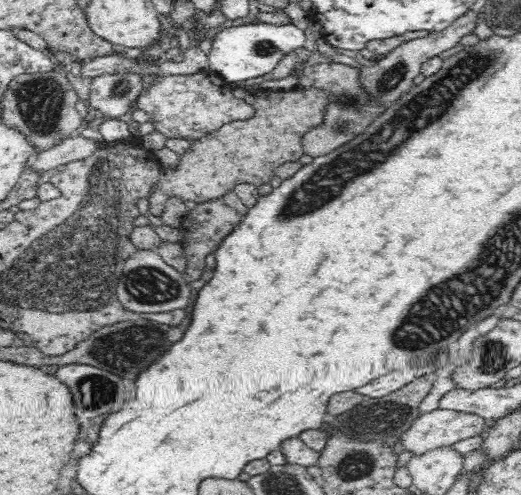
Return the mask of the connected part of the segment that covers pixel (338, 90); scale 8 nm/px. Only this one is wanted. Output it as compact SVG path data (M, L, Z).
M333 62L330 64L320 63L309 67L303 74L301 85L303 88L309 88L310 86L324 87L324 89L332 91L323 124L312 128L300 139L305 154L317 157L338 148L341 144L360 134L372 122L372 119L384 110L379 106L373 106L367 100L367 96L361 91L357 81L360 71L352 68L352 66Z

